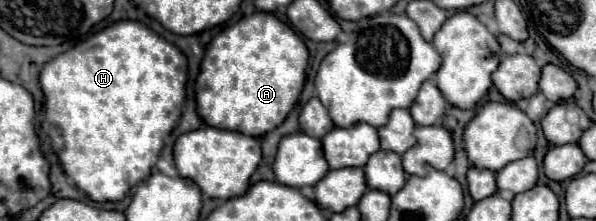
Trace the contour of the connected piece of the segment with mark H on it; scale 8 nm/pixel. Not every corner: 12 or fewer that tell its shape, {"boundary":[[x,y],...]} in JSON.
{"boundary":[[115,22],[39,74],[65,174],[117,202],[159,158],[187,58]]}

